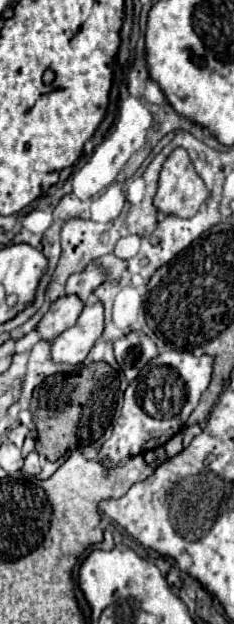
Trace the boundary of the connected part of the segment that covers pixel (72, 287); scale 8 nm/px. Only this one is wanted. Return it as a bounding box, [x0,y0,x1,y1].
[65,265,105,303]

